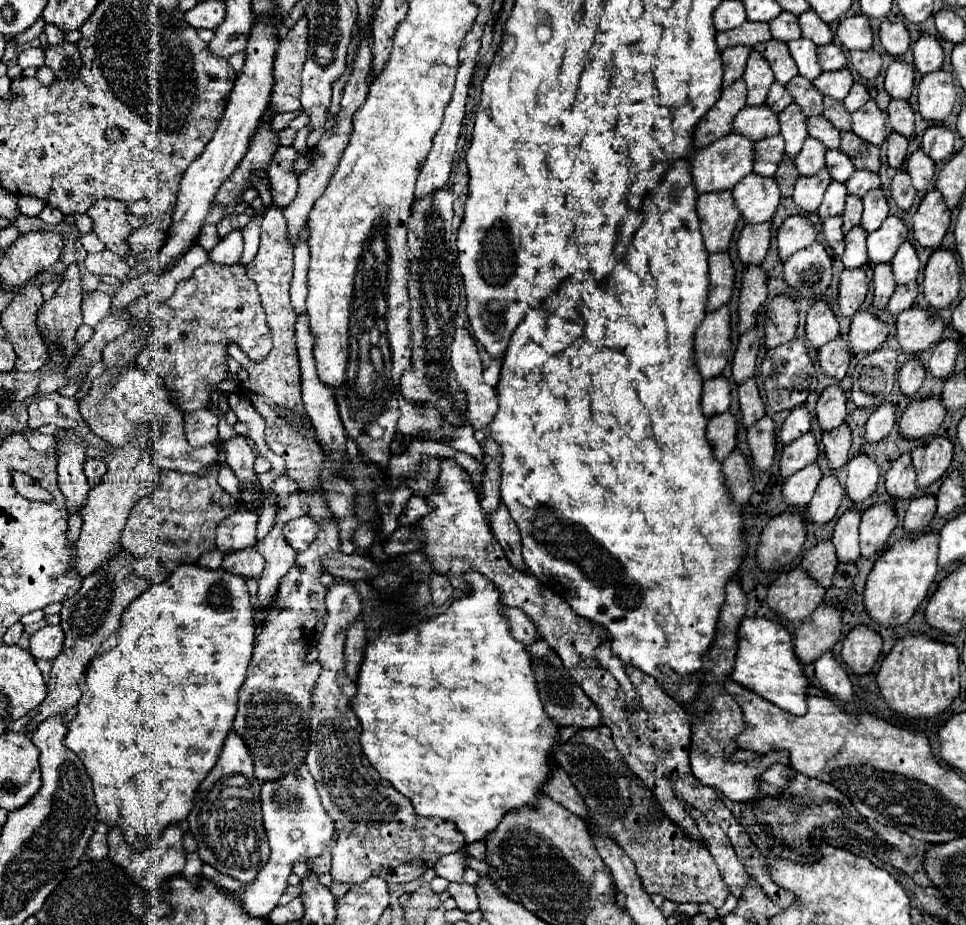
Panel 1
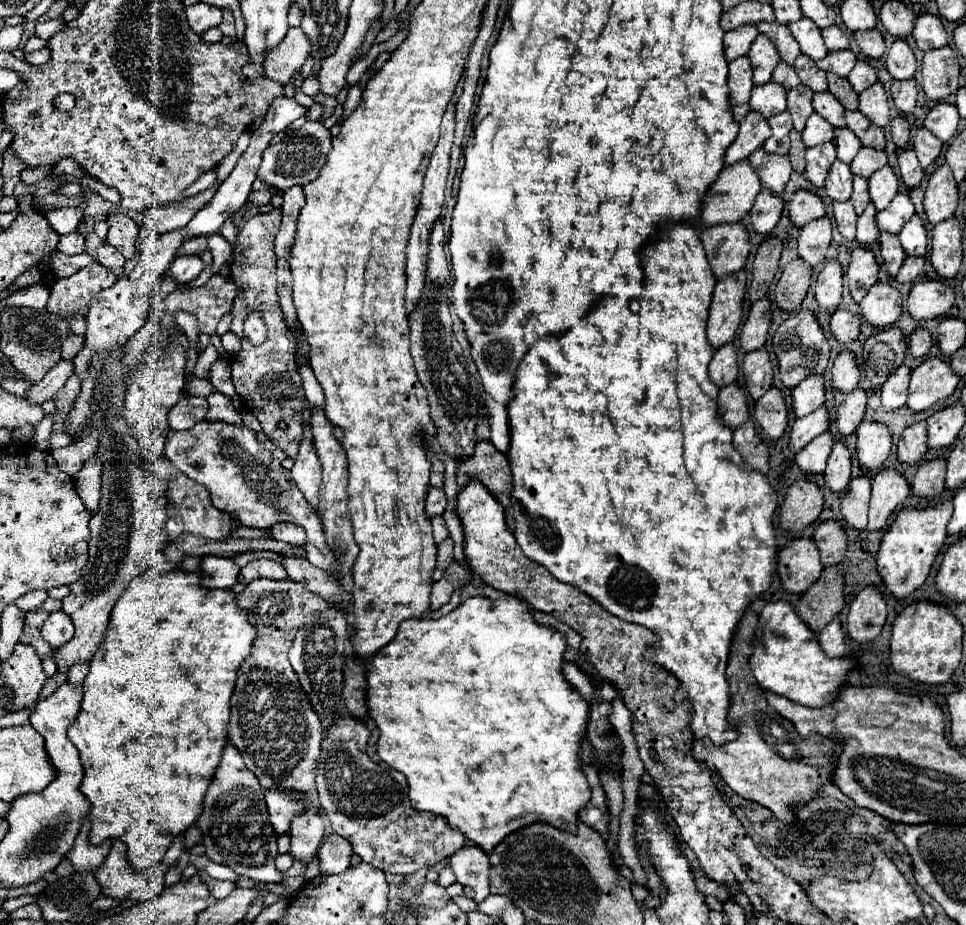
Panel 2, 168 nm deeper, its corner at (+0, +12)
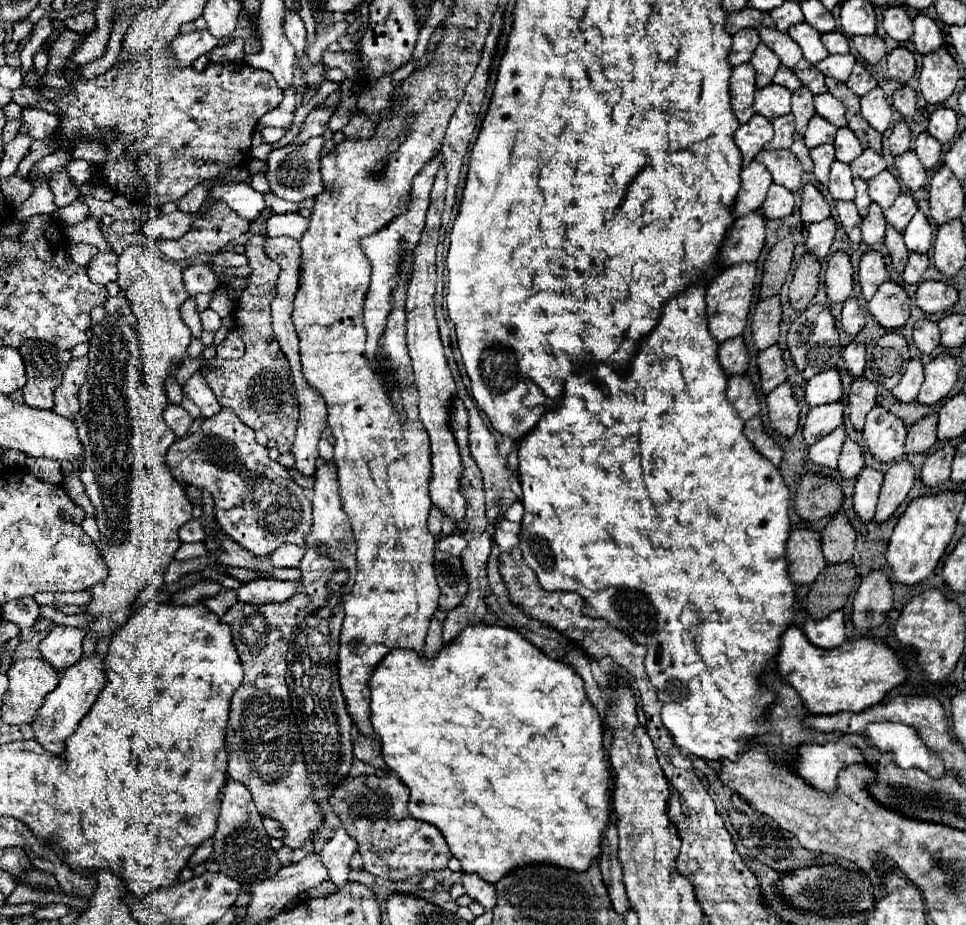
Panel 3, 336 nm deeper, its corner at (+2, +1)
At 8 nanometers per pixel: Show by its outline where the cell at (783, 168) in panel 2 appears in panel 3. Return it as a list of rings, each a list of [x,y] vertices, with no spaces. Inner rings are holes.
[[[762,150],[756,156],[756,162],[764,164],[770,170],[776,184],[788,188],[790,192],[798,192],[800,176],[804,170],[790,150]]]

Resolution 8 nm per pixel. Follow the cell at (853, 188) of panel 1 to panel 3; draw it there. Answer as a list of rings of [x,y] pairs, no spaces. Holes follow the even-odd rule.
[[[864,150],[852,164],[852,176],[854,178],[862,178],[862,180],[870,180],[876,174],[880,174],[886,168],[886,160],[884,156],[876,154],[874,150]]]

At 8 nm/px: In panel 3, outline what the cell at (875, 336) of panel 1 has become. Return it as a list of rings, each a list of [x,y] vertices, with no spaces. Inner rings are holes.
[[[890,280],[884,282],[874,294],[874,298],[868,302],[868,312],[886,330],[902,328],[910,316],[908,296],[904,288]]]

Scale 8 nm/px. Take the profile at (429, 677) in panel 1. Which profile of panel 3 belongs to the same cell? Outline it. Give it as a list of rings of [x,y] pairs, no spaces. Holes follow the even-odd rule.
[[[480,622],[480,624],[470,624],[466,628],[460,630],[460,634],[450,642],[450,644],[444,644],[442,650],[434,656],[434,658],[424,658],[420,656],[416,650],[408,650],[408,648],[394,648],[390,650],[384,660],[378,664],[378,668],[374,670],[372,678],[370,678],[370,690],[372,690],[372,726],[374,726],[374,732],[380,736],[380,742],[382,742],[382,756],[384,756],[384,762],[386,766],[410,788],[410,802],[408,802],[408,812],[412,818],[416,820],[424,820],[432,826],[436,826],[448,846],[450,846],[450,852],[454,854],[454,858],[458,858],[462,862],[462,872],[476,872],[480,874],[480,878],[484,878],[486,882],[494,884],[498,882],[504,874],[508,874],[508,870],[514,870],[516,866],[524,866],[524,862],[556,862],[556,866],[572,866],[574,870],[586,870],[590,866],[590,862],[594,858],[600,856],[600,840],[602,840],[602,830],[606,828],[608,824],[608,814],[610,814],[610,800],[608,800],[608,790],[612,786],[612,768],[610,768],[610,762],[608,762],[608,756],[604,752],[604,746],[602,746],[602,722],[600,722],[600,716],[596,712],[596,708],[590,704],[590,700],[586,698],[586,692],[584,692],[584,680],[574,672],[574,668],[562,660],[554,660],[550,656],[546,656],[542,650],[538,650],[532,642],[528,642],[526,638],[522,638],[514,628],[504,628],[504,626],[494,626],[494,624],[486,624],[486,622]]]

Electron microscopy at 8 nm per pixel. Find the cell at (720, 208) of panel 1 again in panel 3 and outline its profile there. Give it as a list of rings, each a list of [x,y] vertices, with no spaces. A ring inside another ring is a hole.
[[[750,162],[748,166],[744,166],[740,172],[740,178],[742,178],[742,186],[732,206],[732,216],[736,218],[758,210],[772,184],[768,170],[760,166],[760,162]]]

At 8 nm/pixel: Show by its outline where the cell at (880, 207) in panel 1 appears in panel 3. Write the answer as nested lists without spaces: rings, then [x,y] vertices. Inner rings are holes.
[[[880,172],[880,176],[874,176],[872,180],[868,180],[868,188],[870,188],[870,198],[882,208],[890,208],[896,200],[896,196],[900,194],[900,184],[898,180],[888,172]]]

